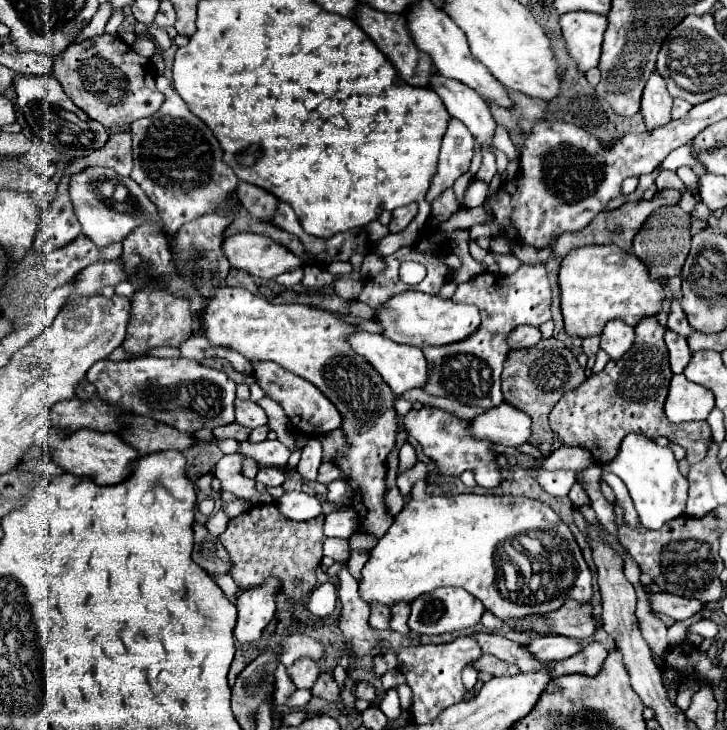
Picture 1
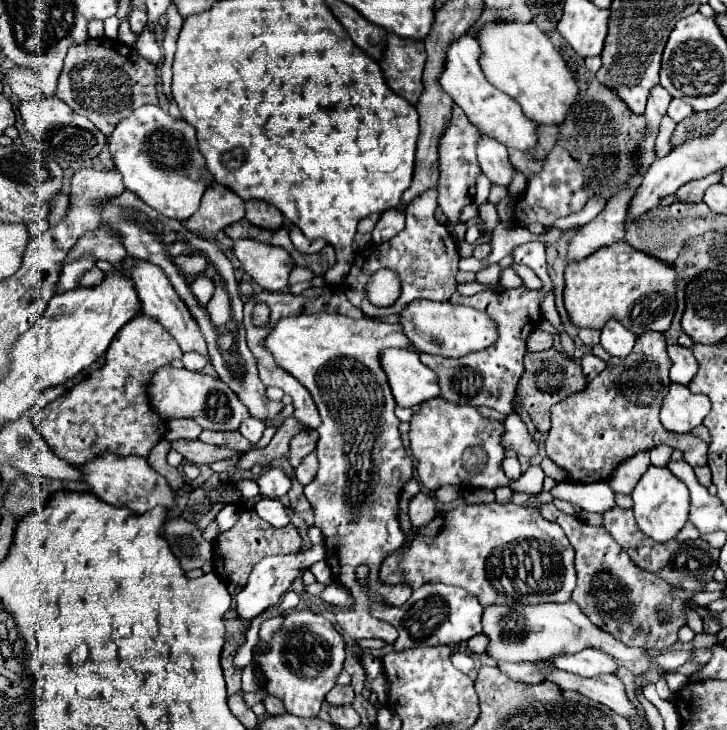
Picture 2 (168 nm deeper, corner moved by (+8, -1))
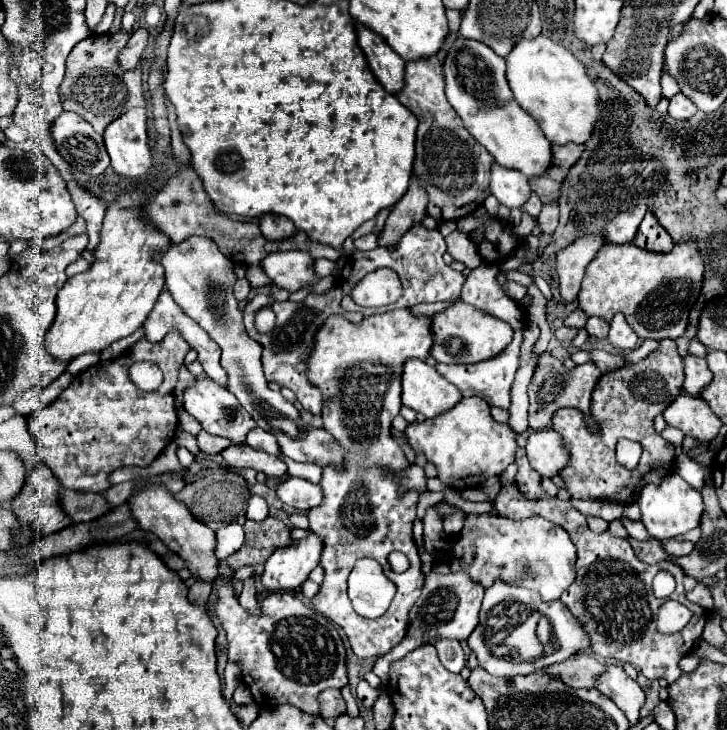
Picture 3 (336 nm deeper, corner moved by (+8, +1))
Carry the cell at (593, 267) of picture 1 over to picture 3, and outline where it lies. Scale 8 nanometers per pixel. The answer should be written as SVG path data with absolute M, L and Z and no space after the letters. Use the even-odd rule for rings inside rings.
M689 238L689 242L685 240L675 242L673 250L665 254L641 250L633 244L603 246L585 270L581 292L579 292L579 308L583 308L587 316L599 316L607 322L611 322L611 318L617 312L621 312L625 314L627 322L631 324L631 328L637 332L639 338L655 338L655 340L673 338L675 340L683 336L689 324L689 312L693 304L697 302L703 288L703 274L705 274L705 266L703 266L703 258L699 254L695 238Z

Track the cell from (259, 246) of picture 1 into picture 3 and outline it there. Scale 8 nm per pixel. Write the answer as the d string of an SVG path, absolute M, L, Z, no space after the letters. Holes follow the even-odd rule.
M273 252L263 260L263 270L277 288L287 292L307 288L313 294L325 294L337 280L333 276L317 276L313 266L315 260L307 252Z

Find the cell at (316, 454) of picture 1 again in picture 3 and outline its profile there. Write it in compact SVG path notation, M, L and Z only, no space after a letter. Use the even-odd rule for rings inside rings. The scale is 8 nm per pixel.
M285 458L285 464L289 466L289 474L291 476L309 480L313 484L319 484L319 478L321 478L323 470L317 464L299 464L299 462L293 462L291 458Z

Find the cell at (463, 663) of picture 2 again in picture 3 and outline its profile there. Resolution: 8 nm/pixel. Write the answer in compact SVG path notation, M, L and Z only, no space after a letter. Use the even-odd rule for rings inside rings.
M431 638L427 640L429 644L437 646L441 664L451 670L451 672L461 672L465 666L465 654L459 644L459 640L449 640L449 638Z

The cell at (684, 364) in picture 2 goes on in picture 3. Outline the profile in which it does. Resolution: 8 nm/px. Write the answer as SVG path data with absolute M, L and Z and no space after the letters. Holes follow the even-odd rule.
M685 356L685 392L699 398L703 392L703 386L707 386L707 382L711 382L711 370L707 366L707 362L703 358L697 356Z

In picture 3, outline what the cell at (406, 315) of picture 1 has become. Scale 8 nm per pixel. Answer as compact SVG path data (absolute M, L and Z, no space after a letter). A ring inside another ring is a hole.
M461 300L447 308L445 312L435 314L431 332L433 332L431 356L443 364L475 364L495 358L507 348L507 344L511 344L513 338L513 330L507 322Z

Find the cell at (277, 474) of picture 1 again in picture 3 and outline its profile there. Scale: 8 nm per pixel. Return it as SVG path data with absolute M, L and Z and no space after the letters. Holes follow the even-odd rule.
M289 478L287 482L283 482L277 488L277 496L287 506L303 512L309 512L323 500L323 492L319 490L319 486L301 478Z

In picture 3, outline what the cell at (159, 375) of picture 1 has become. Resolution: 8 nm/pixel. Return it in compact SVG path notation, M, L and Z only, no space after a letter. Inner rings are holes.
M197 378L193 382L193 386L189 386L183 392L183 408L201 422L203 430L215 434L215 436L223 436L229 438L233 444L243 444L247 434L255 428L255 420L249 416L249 412L239 404L239 400L225 390L223 386L219 386L217 382L213 382L211 378Z

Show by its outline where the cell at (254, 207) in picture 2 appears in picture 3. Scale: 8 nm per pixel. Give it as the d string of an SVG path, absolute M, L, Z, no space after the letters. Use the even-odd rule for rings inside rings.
M263 216L259 218L259 228L267 240L291 238L291 234L297 232L295 224L283 216Z

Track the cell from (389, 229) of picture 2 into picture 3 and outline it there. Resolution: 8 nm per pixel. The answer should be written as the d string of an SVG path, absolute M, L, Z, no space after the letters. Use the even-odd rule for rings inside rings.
M367 234L355 240L355 248L357 250L373 250L377 248L377 234Z

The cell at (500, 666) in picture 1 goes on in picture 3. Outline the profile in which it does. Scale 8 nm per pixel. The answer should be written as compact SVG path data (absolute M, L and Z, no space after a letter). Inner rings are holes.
M577 654L561 664L545 668L545 672L551 672L573 688L595 688L595 680L599 680L599 674L603 674L603 664L605 662L601 658Z

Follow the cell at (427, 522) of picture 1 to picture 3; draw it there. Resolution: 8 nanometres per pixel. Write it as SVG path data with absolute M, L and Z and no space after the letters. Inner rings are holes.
M469 514L459 538L453 540L453 546L467 548L465 556L453 556L453 572L467 572L483 588L501 578L507 584L539 592L543 600L557 600L575 580L577 554L569 534L557 524L539 516L513 522L495 514Z

